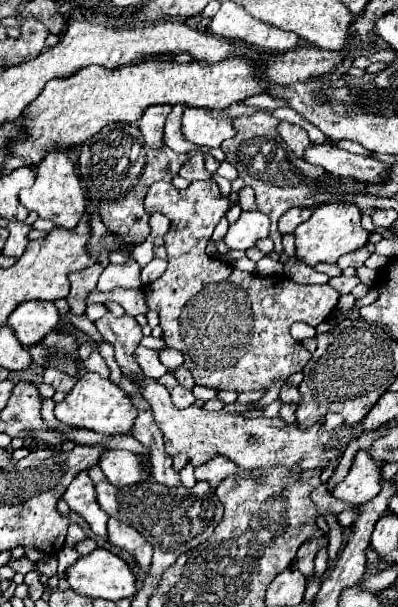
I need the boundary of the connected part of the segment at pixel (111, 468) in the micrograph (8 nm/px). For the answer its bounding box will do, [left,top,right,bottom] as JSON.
[99,449,147,485]

